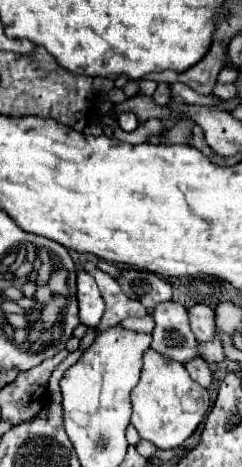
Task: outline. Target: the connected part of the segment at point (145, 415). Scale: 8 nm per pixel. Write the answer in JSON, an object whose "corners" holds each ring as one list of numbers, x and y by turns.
{"corners":[[147,349,143,353,141,379,131,391,131,407,131,423,135,425,141,439,151,441,159,449,173,449,179,447,201,423,209,409,209,393,187,375,181,363]]}

